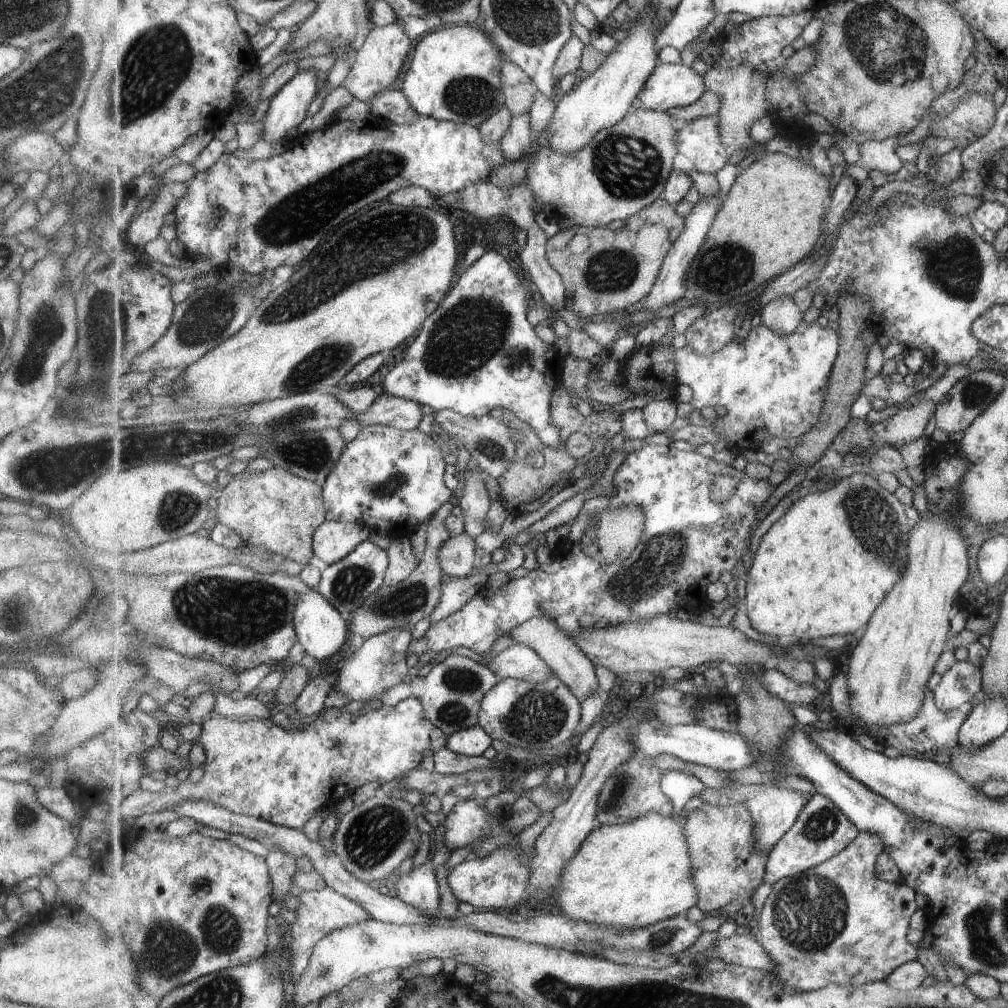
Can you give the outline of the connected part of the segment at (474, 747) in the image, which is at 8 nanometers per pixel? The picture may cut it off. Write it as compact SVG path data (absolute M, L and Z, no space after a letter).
M477 724L473 728L459 730L448 736L447 748L453 752L467 756L483 756L491 746L493 737L483 726Z

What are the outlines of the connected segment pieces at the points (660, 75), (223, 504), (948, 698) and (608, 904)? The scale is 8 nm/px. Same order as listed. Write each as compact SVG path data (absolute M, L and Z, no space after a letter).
M661 63L639 96L647 110L671 111L696 103L707 91L705 75L685 64Z
M272 467L266 471L244 470L233 476L233 480L224 486L214 498L213 512L219 522L241 534L244 544L263 546L271 552L277 552L285 558L308 565L316 554L313 548L315 531L326 521L324 487L316 482L297 476L281 467Z
M957 661L934 690L935 702L942 710L957 710L983 691L983 671L973 662Z
M685 811L680 813L672 813L671 816L665 816L661 812L649 812L647 816L641 816L637 820L631 820L621 825L607 825L601 826L595 829L589 836L583 841L579 854L569 860L569 864L565 866L565 870L561 872L561 880L559 884L555 886L554 898L562 909L565 916L577 920L577 922L591 922L591 924L599 924L599 926L615 926L615 928L631 928L631 930L637 930L637 928L647 928L663 922L664 920L671 919L679 915L685 915L691 908L698 906L699 904L699 890L697 890L697 884L693 880L693 860L691 860L691 852L689 852L689 844L687 844L687 838L685 838L685 822L689 820L689 814L691 811Z

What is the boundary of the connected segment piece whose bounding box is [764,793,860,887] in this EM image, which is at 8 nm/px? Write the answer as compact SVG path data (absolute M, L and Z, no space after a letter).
M819 793L813 795L809 804L805 804L803 812L799 814L797 822L787 834L781 838L779 844L772 848L767 860L767 874L764 882L771 887L784 878L807 872L819 864L837 856L845 850L854 840L857 840L860 830L852 820L829 797Z

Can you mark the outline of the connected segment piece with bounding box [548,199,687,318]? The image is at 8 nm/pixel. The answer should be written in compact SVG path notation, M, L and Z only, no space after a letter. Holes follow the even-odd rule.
M657 199L651 206L645 207L641 212L631 216L619 229L587 228L575 225L564 232L555 234L548 240L548 259L551 266L561 274L565 284L565 306L563 309L571 310L579 318L585 316L597 316L607 312L621 311L626 308L632 310L638 308L638 304L649 296L660 276L661 269L673 244L679 240L679 236L685 232L686 220L675 212L675 205L667 200ZM584 234L588 238L589 246L581 254L575 254L569 248L569 242L577 236Z

